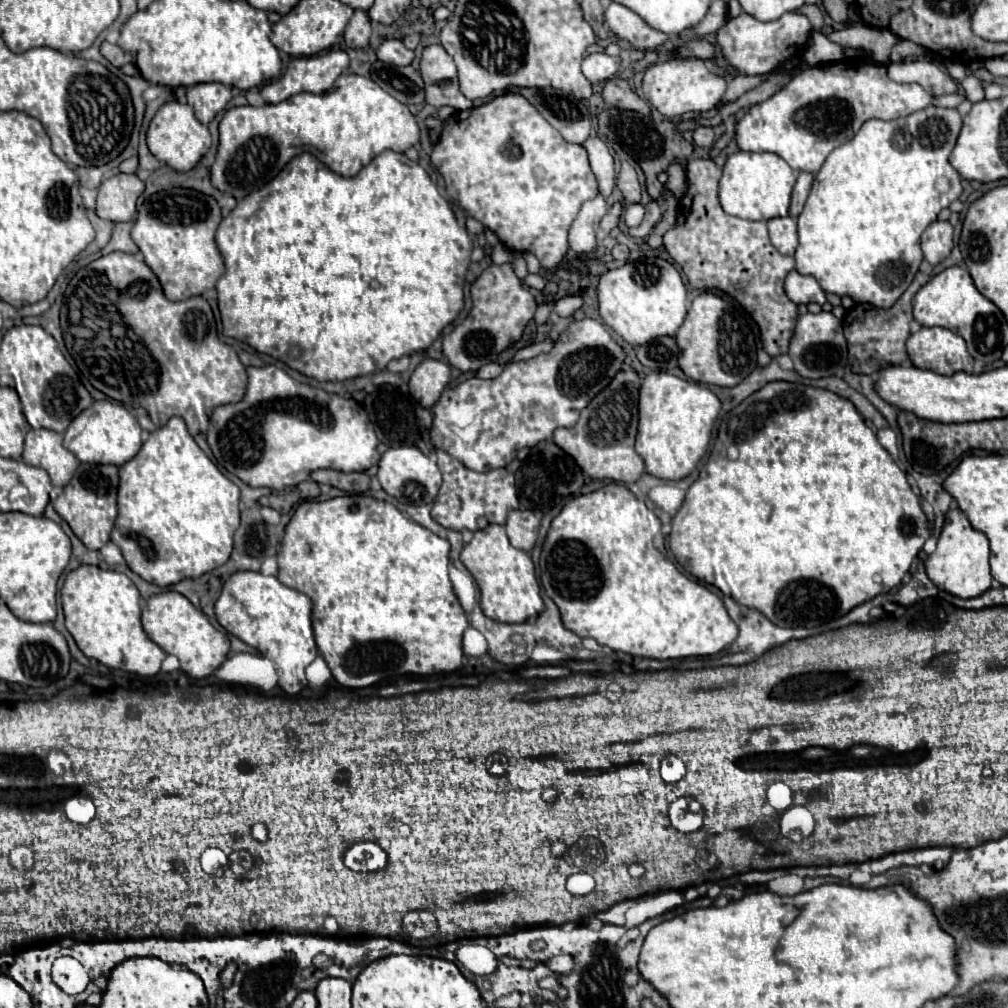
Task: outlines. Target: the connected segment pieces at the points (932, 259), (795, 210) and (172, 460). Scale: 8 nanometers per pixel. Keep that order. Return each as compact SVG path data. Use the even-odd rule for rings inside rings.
M932 222L922 234L922 254L930 266L940 264L950 256L952 250L952 226L950 222Z
M802 172L800 176L798 176L798 180L796 180L796 186L794 186L794 190L792 190L792 202L790 202L790 218L798 218L798 214L802 212L802 208L804 208L804 202L806 202L806 198L808 198L808 194L810 194L810 188L812 188L812 180L814 180L814 176L810 174L810 172Z
M180 416L150 432L140 452L120 466L118 516L112 530L112 542L122 550L132 572L156 586L172 586L184 578L202 576L222 566L232 552L232 536L240 524L240 490L228 480L216 464L200 450L188 434Z

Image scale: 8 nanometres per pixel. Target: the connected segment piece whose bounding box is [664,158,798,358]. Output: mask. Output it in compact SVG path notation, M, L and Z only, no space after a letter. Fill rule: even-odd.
M694 158L686 164L688 174L688 190L684 198L678 202L678 224L664 234L664 248L668 254L682 266L688 282L698 290L722 290L732 296L760 326L764 350L774 358L778 354L786 354L790 340L794 336L798 306L784 292L784 276L794 270L794 258L782 256L768 238L766 222L750 222L736 216L730 216L722 210L718 202L718 182L722 170L710 158Z

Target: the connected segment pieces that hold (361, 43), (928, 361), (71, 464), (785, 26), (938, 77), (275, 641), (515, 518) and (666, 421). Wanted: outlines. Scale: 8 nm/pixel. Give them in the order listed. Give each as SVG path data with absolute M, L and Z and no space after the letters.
M356 10L354 16L350 18L346 32L344 32L346 46L350 48L366 48L370 40L370 18L366 12Z
M932 326L920 328L906 342L908 356L916 368L932 370L938 374L972 372L972 356L966 350L962 336L948 328Z
M30 430L26 434L22 460L44 468L54 486L66 486L78 468L78 458L62 446L62 434L52 430Z
M742 12L740 16L730 18L716 32L716 44L722 48L726 62L740 74L766 76L766 74L772 74L776 66L780 66L782 62L800 58L804 54L810 32L812 32L812 26L808 18L798 12L786 12L780 20L774 20L774 22L760 22L754 16Z
M930 59L914 60L914 62L898 62L888 64L888 76L894 82L916 82L922 84L934 96L954 94L956 84L948 76L941 65Z
M234 572L226 580L226 584L222 588L222 594L216 600L214 610L216 610L218 622L226 628L226 632L238 636L240 640L244 640L246 644L256 648L262 656L270 658L276 664L276 668L280 668L278 686L286 694L298 694L308 684L306 676L304 676L304 668L318 656L318 648L316 648L316 642L314 642L312 620L310 620L312 602L306 594L284 586L276 576L264 576L260 572Z
M514 510L510 512L504 528L510 538L510 544L514 544L524 552L530 552L536 542L538 526L540 526L540 520L530 510Z
M652 372L642 382L638 410L640 410L640 424L638 424L638 436L636 436L636 452L642 456L648 474L662 478L662 480L686 478L708 450L712 426L720 412L718 396L704 384L692 382L692 380L682 380L668 372Z

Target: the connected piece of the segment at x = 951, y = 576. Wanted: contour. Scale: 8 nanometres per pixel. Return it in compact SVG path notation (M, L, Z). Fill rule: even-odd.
M950 508L946 512L944 528L936 542L936 550L924 558L924 566L926 566L928 578L940 590L950 592L958 598L976 598L992 586L988 558L990 558L988 538L970 526L968 518L960 508Z

